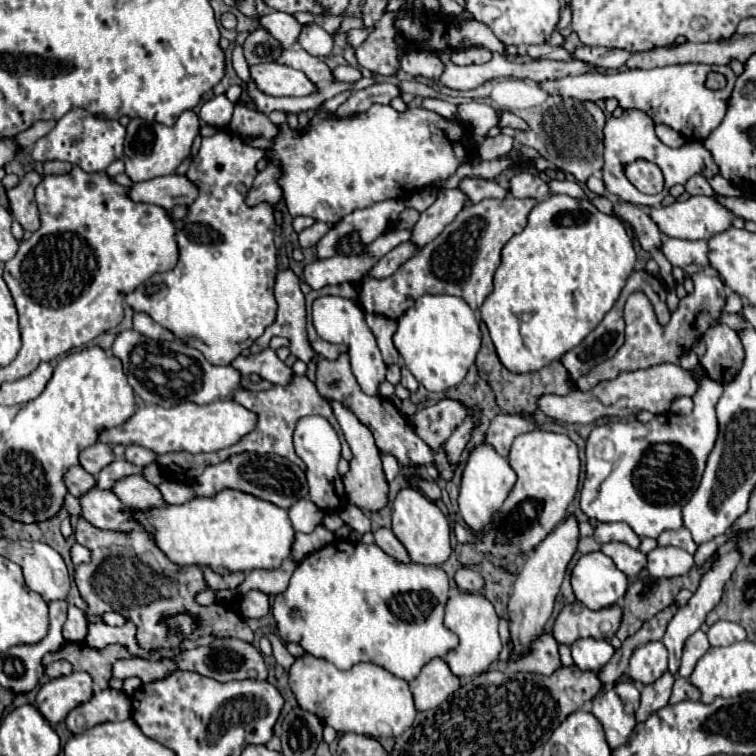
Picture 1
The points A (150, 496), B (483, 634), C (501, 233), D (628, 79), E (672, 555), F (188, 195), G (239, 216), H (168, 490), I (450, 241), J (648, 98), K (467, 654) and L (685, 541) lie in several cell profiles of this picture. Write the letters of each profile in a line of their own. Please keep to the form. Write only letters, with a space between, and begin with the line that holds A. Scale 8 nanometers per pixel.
A
B K
C I
D J
E
F
G
H
L

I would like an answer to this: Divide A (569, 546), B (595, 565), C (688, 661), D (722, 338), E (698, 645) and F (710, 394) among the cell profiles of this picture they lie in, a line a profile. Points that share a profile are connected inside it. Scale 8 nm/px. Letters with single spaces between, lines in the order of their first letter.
A
B
C E
D
F

